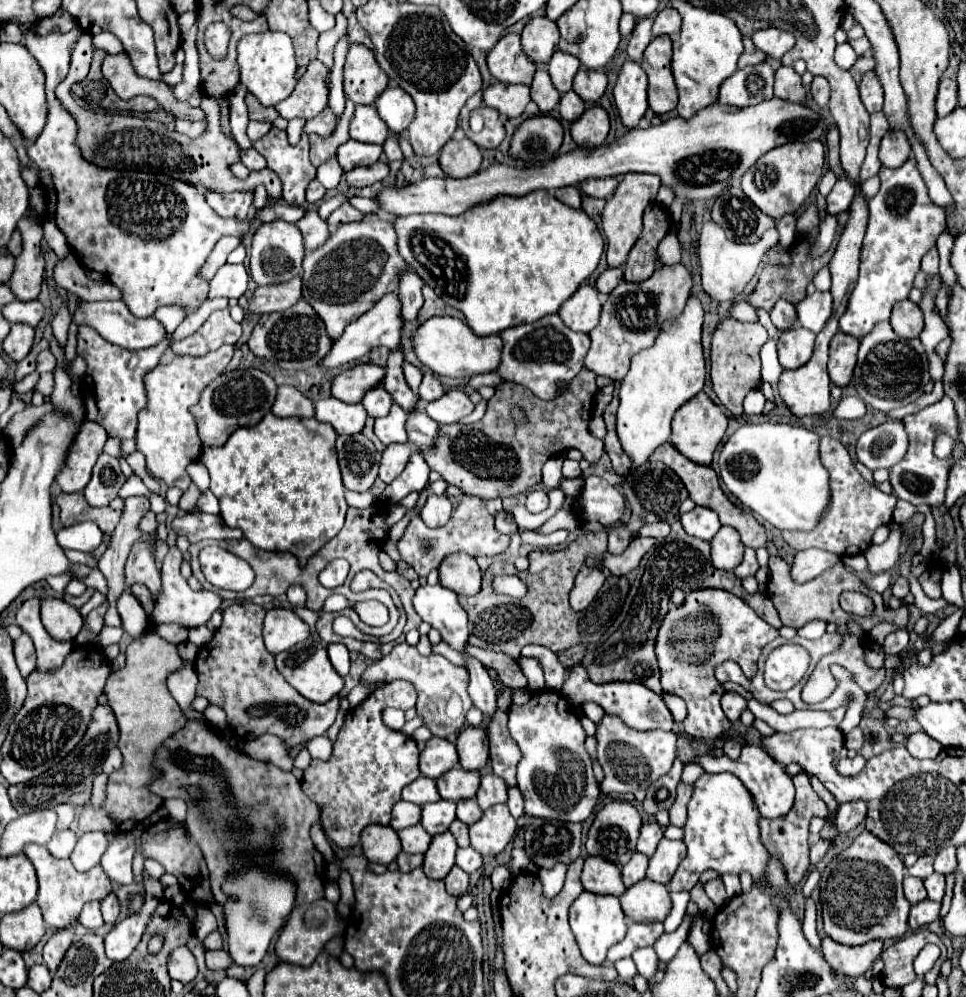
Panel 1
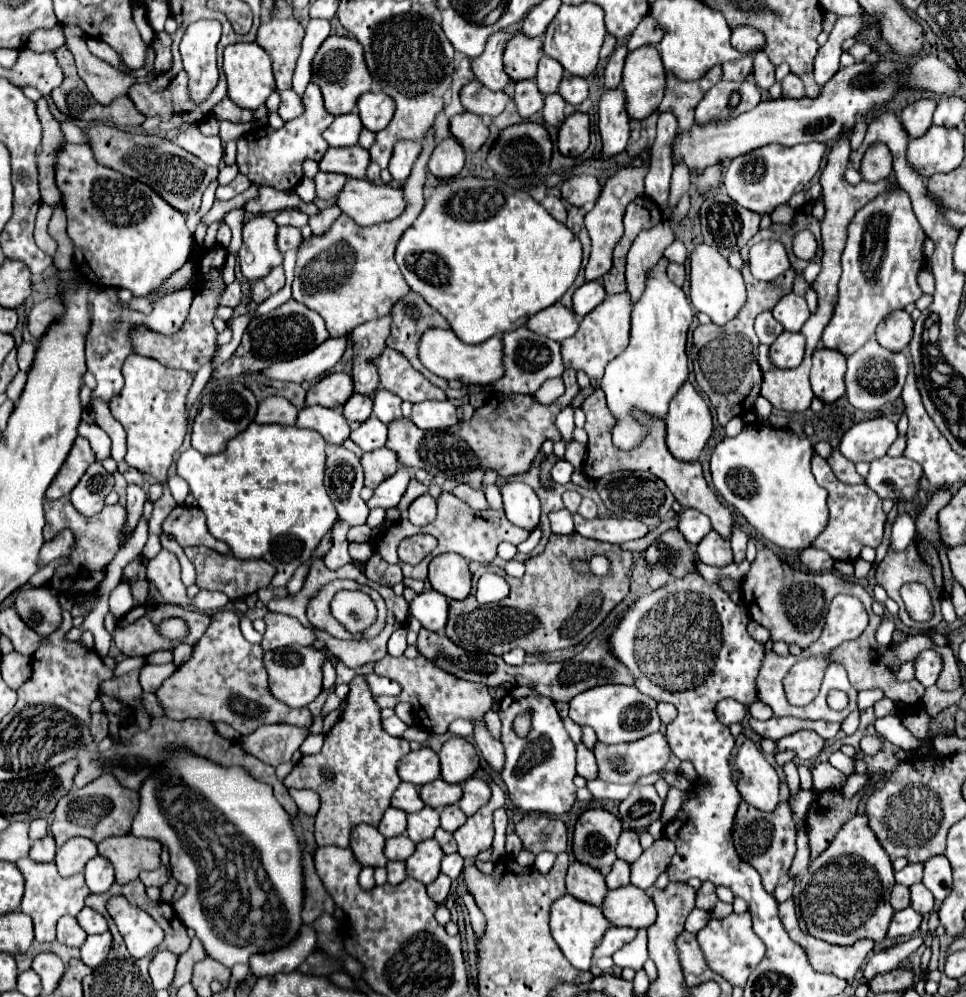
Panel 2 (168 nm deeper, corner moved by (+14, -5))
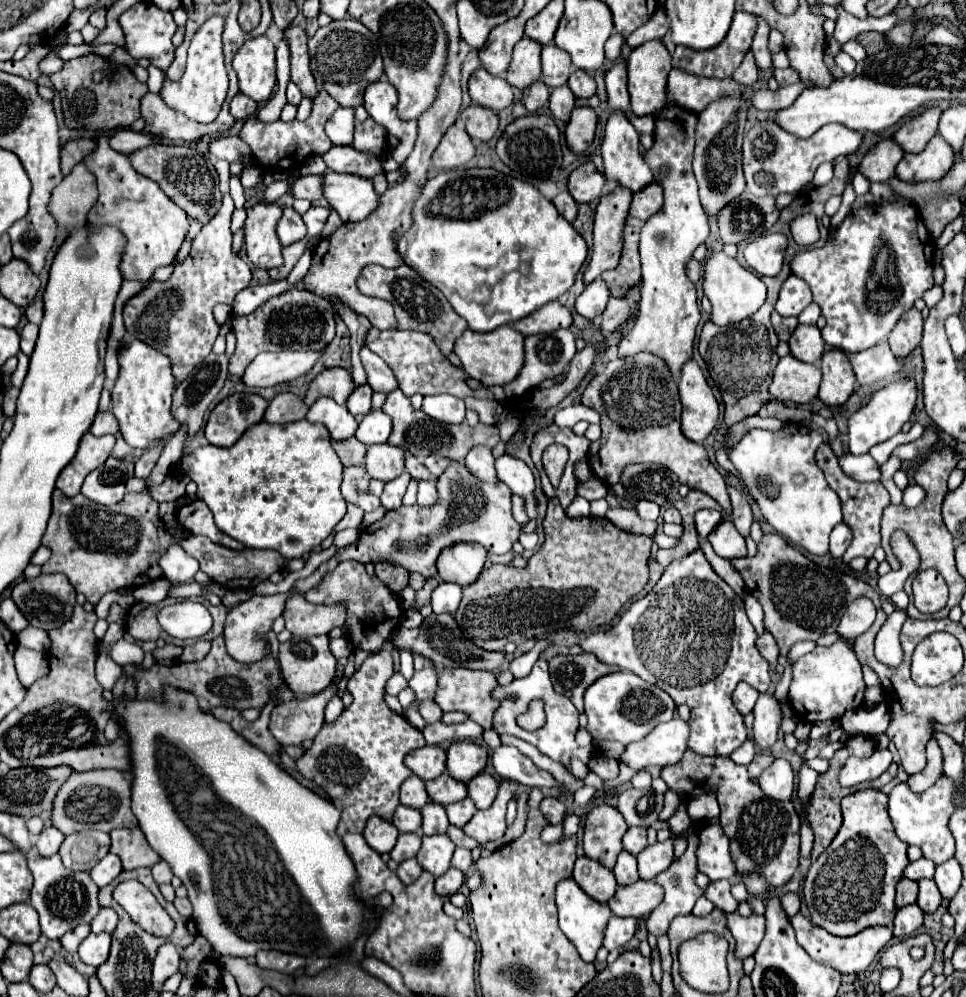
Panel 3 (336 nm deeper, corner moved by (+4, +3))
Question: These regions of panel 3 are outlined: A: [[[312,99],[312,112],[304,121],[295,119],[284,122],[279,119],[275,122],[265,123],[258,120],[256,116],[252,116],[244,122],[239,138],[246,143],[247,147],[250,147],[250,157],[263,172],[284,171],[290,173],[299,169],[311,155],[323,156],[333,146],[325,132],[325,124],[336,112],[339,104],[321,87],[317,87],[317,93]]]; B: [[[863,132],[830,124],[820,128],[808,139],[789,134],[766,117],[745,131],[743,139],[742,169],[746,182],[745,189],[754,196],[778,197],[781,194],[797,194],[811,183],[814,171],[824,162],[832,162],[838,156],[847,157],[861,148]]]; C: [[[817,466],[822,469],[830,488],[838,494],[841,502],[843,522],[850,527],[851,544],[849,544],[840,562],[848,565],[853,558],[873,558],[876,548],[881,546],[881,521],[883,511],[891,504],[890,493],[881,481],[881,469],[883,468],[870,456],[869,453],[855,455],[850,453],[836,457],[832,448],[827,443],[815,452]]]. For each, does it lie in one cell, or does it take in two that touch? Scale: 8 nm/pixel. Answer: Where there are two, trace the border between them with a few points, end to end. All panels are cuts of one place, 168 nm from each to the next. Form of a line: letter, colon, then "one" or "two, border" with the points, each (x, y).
A: one
B: one
C: two, border (839, 457), (839, 466), (854, 479), (858, 481), (880, 481)

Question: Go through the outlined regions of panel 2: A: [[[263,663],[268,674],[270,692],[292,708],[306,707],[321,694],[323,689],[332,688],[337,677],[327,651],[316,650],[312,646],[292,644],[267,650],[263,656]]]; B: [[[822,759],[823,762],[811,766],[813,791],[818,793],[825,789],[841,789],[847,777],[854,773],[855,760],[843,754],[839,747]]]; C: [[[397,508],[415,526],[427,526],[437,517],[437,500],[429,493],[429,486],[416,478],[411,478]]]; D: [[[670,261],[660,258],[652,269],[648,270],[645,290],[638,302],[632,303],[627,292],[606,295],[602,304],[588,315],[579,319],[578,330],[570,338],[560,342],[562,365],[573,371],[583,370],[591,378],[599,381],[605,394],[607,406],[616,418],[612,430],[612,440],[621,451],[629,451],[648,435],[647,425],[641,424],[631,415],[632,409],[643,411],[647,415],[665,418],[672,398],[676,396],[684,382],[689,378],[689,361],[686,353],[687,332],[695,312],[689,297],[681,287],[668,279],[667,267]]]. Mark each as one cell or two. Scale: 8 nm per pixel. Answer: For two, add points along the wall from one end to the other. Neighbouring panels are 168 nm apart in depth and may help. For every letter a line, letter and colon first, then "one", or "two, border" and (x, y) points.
A: two, border (329, 657), (322, 665), (323, 688)
B: two, border (827, 758), (836, 768), (846, 777)
C: two, border (428, 493), (418, 495), (407, 506), (404, 513)
D: two, border (633, 303), (630, 313), (628, 343), (605, 366), (599, 381)

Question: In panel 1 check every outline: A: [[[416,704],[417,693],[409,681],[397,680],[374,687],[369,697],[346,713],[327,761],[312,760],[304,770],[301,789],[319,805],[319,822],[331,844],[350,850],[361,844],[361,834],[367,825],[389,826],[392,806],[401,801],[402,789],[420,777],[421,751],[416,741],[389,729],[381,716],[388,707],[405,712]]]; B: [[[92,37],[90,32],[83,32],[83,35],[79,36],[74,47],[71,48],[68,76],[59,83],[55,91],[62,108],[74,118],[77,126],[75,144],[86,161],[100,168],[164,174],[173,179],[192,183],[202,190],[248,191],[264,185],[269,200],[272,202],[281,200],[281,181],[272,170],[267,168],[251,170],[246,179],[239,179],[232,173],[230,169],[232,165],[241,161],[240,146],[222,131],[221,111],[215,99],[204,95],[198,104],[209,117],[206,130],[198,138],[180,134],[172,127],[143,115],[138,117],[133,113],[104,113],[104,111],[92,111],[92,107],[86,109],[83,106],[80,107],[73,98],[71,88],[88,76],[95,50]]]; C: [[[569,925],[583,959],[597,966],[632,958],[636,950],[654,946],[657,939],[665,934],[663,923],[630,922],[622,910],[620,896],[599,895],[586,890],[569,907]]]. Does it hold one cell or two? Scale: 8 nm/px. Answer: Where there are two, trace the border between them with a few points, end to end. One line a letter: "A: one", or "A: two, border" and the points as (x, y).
A: one
B: one
C: two, border (630, 922), (623, 937), (607, 951), (607, 962)

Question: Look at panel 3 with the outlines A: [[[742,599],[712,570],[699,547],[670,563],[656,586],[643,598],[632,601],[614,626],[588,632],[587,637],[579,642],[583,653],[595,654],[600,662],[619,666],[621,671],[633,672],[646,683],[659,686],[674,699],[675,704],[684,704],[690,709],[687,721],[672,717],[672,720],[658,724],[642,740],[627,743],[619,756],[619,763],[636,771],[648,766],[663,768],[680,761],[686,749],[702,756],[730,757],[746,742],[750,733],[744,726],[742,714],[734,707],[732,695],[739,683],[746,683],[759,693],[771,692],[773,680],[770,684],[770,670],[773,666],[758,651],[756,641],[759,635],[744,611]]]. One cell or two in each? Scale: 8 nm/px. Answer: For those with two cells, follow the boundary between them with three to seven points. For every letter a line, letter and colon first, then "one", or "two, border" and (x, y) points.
A: two, border (687, 721), (688, 735), (687, 748)

